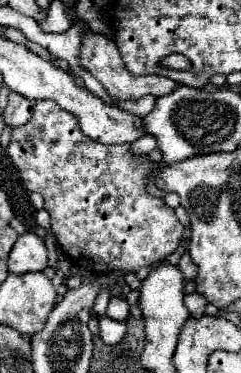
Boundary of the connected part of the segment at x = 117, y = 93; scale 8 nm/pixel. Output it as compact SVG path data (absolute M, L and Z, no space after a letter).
M87 33L85 39L83 39L83 45L81 45L81 65L105 87L105 91L109 93L109 97L113 101L127 101L127 99L141 99L145 95L155 95L155 97L161 97L161 95L169 95L171 91L175 91L179 87L177 81L169 79L169 77L157 77L157 75L147 75L147 77L137 77L137 75L131 75L123 61L121 61L121 55L115 47L115 41L107 39L105 35L95 35L95 33Z

